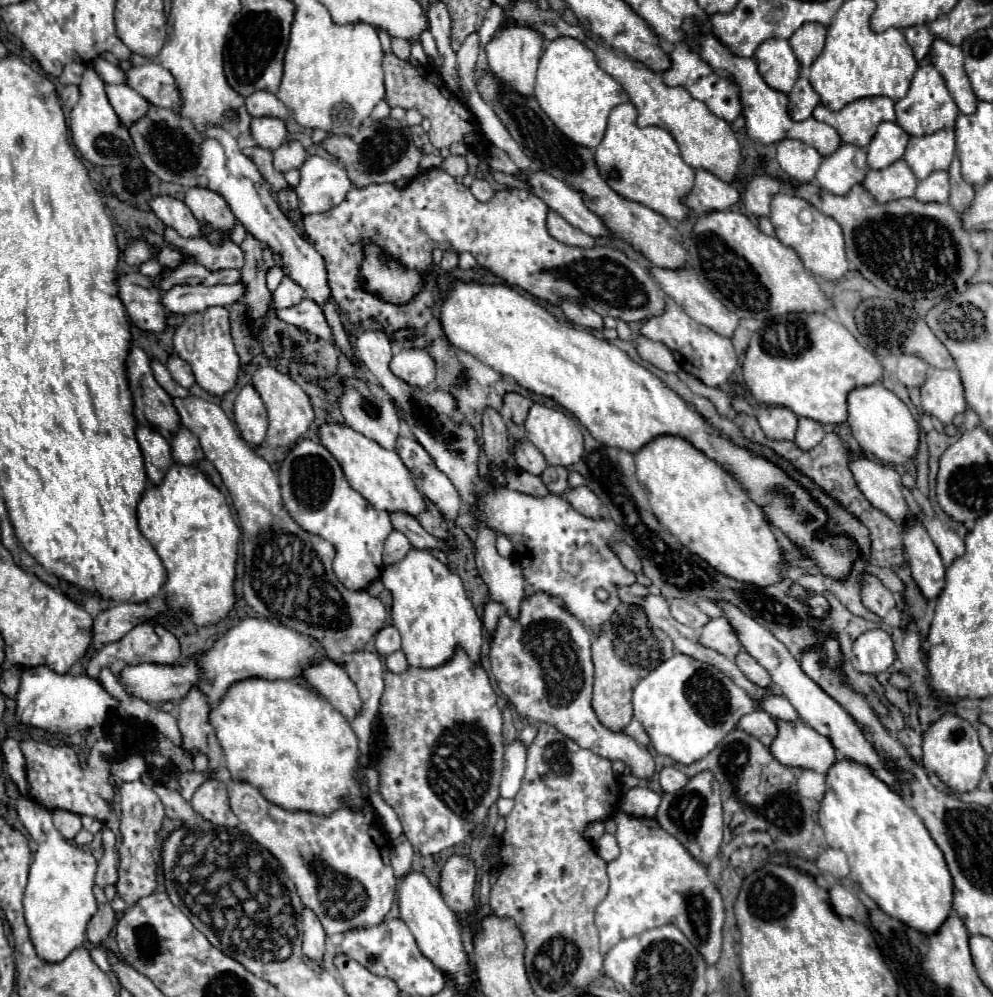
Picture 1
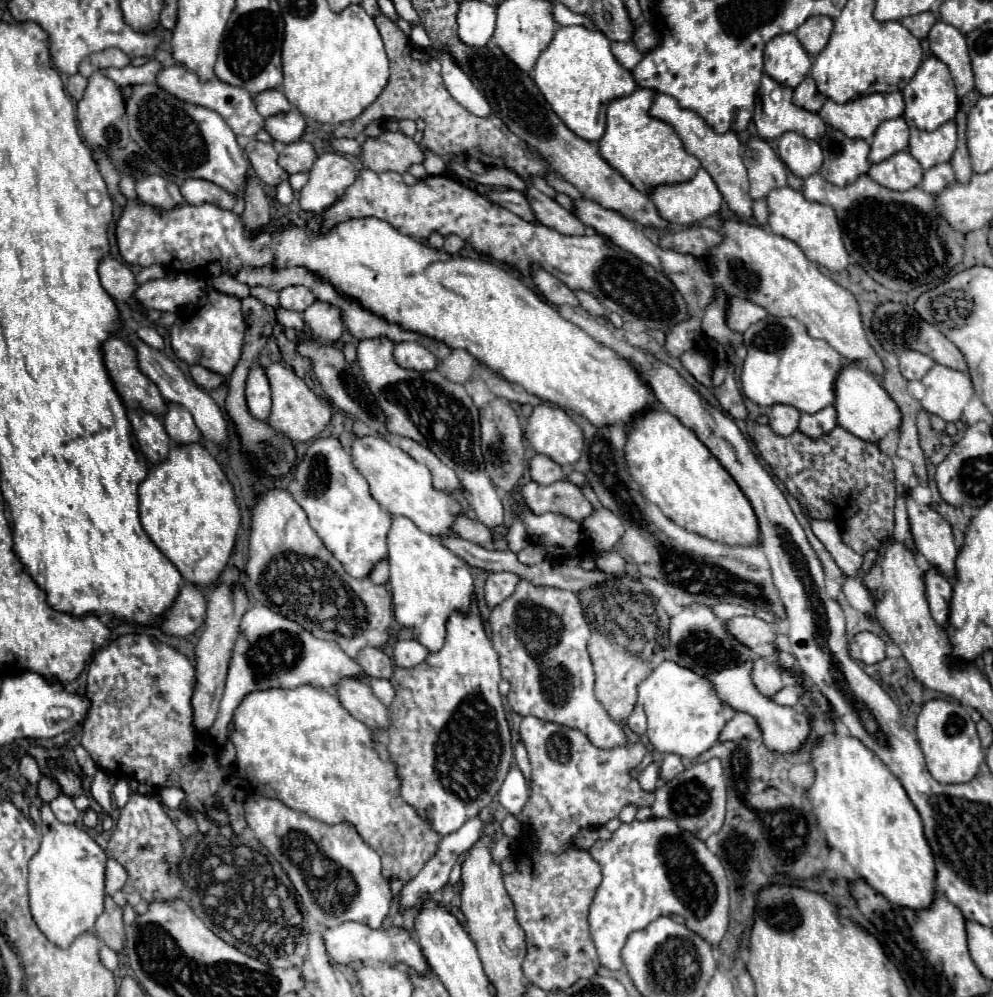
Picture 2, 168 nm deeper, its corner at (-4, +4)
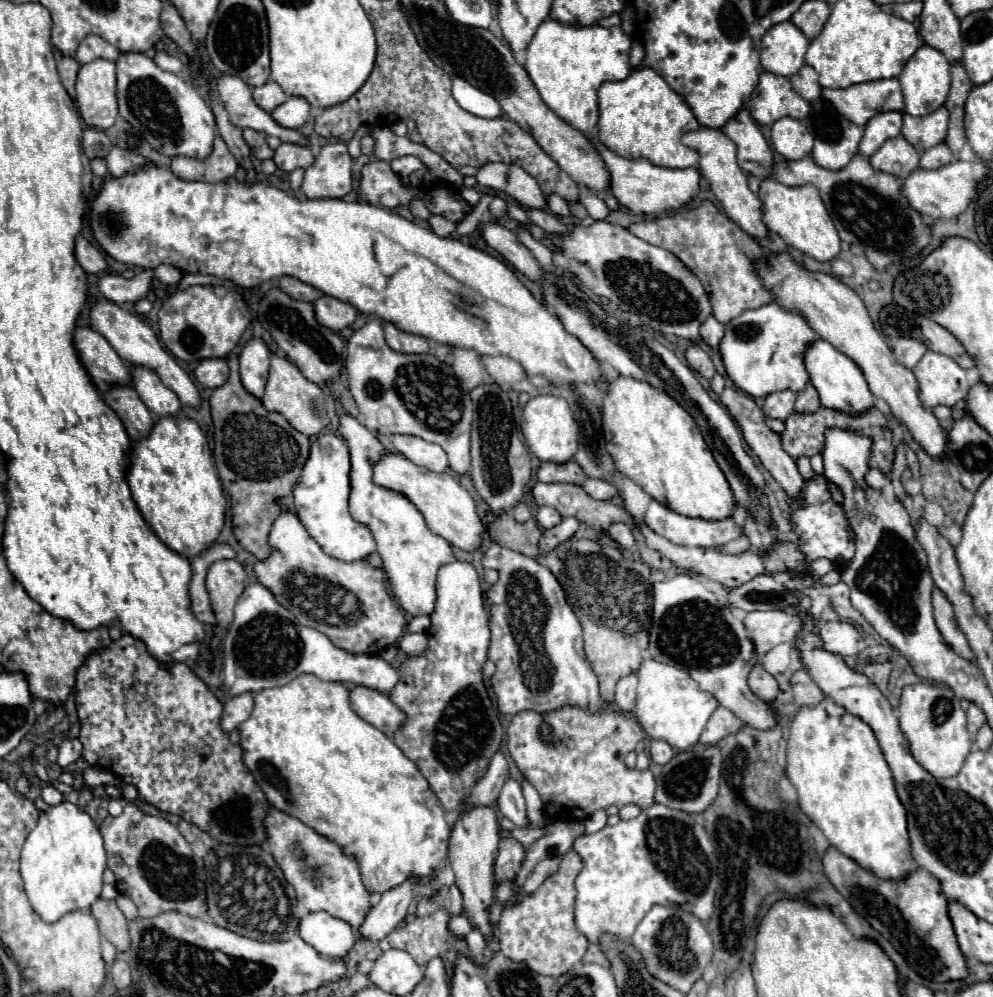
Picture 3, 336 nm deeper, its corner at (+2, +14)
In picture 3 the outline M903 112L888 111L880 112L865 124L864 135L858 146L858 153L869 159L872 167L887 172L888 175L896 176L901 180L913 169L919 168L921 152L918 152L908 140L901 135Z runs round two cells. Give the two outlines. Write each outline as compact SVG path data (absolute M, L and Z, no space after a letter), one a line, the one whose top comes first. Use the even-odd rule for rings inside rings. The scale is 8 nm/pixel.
M880 112L865 124L864 135L858 146L858 153L869 158L889 138L901 136L903 112Z
M901 135L886 140L868 159L872 167L903 180L913 169L919 168L920 158L921 152Z

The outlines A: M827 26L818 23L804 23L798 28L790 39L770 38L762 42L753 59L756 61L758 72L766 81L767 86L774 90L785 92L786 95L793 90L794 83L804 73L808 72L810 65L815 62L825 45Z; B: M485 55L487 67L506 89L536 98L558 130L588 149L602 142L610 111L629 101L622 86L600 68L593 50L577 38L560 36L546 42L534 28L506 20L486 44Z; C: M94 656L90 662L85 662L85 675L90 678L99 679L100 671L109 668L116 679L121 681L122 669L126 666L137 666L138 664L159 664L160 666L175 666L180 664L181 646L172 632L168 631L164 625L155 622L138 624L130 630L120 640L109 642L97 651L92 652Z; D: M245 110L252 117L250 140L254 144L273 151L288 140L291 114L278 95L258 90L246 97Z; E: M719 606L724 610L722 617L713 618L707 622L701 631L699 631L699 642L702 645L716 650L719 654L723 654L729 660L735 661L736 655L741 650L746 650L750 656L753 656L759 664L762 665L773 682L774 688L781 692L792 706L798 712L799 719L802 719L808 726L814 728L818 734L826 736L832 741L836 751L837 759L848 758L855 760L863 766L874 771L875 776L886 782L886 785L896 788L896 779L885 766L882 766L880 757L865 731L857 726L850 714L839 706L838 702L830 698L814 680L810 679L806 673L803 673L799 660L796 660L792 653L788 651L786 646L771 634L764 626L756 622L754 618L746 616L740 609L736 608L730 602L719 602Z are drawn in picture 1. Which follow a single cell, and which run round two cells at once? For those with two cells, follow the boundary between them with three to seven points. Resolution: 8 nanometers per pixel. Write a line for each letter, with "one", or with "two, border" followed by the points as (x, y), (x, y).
A: two, border (789, 39), (789, 45), (800, 64), (802, 72)
B: two, border (546, 42), (537, 64), (533, 95)
C: one
D: two, border (252, 118), (275, 116), (287, 122)
E: two, border (725, 615), (735, 632), (743, 649)

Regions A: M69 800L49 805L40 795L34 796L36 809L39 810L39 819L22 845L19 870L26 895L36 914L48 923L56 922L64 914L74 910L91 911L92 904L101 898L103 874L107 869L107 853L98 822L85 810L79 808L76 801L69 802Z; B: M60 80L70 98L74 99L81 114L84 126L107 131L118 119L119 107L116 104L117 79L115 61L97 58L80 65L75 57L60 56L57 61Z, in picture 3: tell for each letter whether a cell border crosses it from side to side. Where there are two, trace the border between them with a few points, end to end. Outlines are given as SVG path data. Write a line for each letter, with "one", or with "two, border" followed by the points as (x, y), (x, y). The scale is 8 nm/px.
A: one
B: two, border (81, 65), (74, 83), (74, 99)

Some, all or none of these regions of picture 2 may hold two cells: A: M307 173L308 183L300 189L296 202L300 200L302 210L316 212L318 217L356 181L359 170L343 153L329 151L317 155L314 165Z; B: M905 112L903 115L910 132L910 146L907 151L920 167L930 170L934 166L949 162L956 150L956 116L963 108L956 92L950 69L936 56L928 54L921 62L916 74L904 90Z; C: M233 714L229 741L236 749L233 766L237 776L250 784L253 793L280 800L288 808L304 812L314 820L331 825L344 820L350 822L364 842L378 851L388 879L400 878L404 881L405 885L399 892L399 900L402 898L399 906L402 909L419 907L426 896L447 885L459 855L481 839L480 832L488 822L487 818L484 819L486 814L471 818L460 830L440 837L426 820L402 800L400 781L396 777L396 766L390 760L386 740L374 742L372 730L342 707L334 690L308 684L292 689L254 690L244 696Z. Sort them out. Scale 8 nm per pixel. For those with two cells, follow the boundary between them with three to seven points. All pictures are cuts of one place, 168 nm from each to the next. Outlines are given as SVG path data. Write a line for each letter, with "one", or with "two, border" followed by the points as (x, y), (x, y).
A: one
B: two, border (954, 121), (946, 121), (932, 131), (925, 131), (914, 127), (909, 129)
C: two, border (441, 837), (437, 843), (435, 854), (405, 883)

